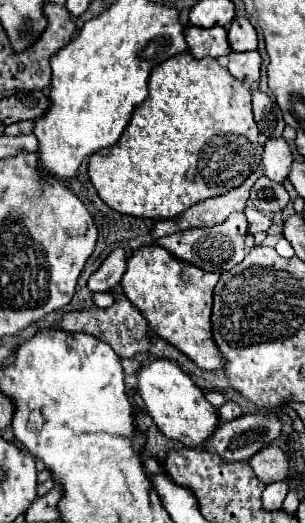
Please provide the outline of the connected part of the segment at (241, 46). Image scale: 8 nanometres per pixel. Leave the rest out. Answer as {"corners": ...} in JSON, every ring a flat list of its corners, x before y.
{"corners":[[234,18,228,28,228,44,232,52,250,52,256,50,258,38,254,26,246,18]]}

